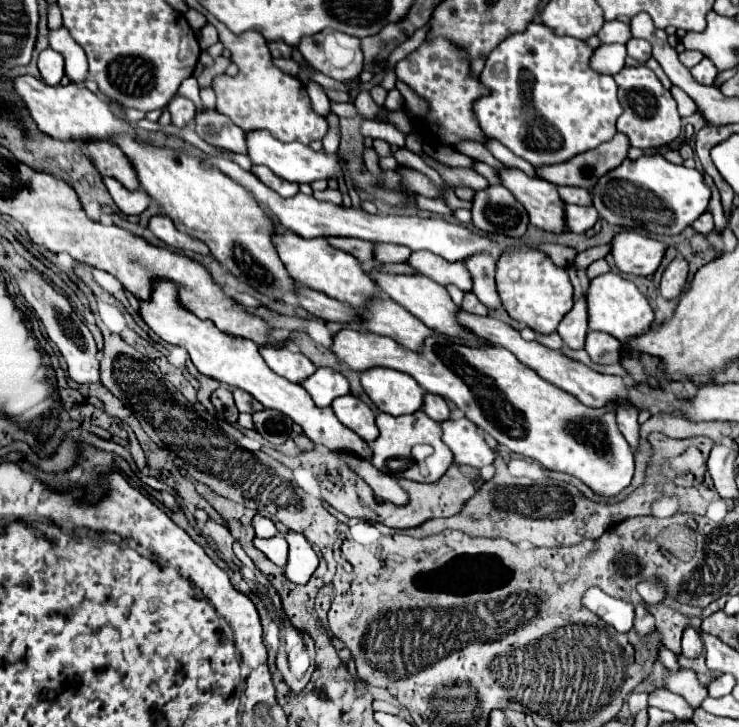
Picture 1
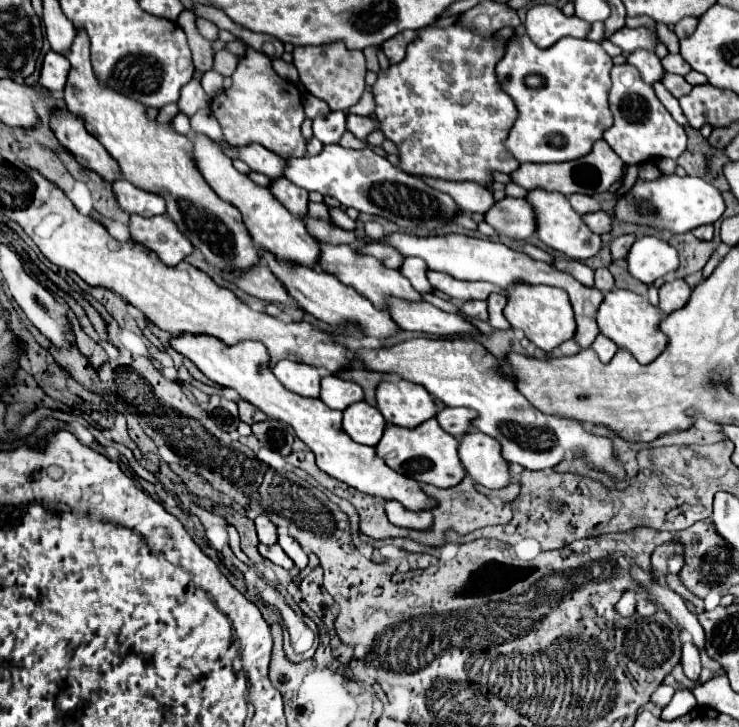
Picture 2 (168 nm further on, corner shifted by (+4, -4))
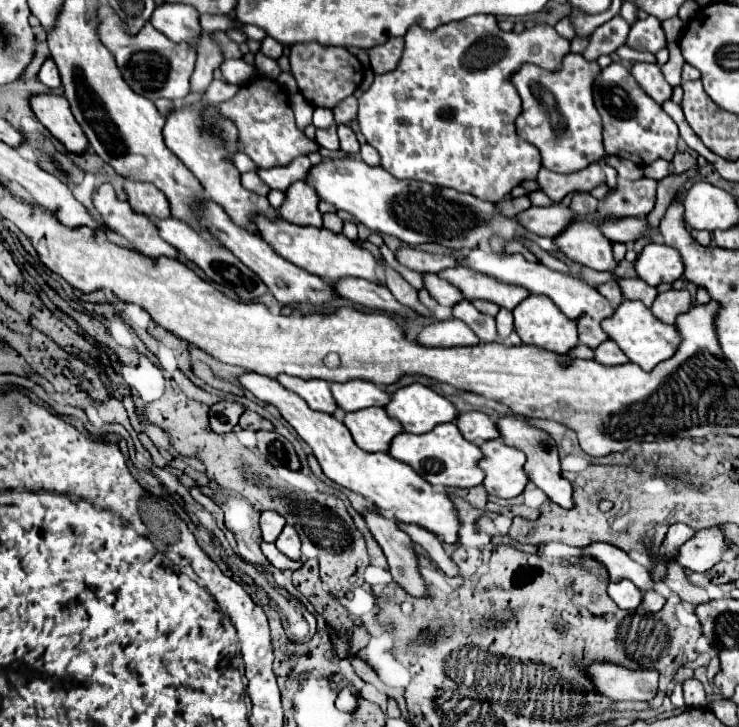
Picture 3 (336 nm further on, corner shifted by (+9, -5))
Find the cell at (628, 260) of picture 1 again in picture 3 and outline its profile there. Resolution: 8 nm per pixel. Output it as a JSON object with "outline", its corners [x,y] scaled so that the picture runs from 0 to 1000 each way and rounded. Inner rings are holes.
{"outline":[[[880,333],[869,341],[869,347],[858,360],[858,369],[863,382],[871,385],[877,393],[888,393],[893,388],[909,391],[926,374],[920,349],[907,338],[888,333]]]}

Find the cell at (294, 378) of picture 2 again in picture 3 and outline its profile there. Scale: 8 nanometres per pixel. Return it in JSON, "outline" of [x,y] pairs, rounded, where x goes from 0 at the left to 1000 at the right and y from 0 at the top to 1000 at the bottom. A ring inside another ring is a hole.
{"outline":[[[379,514],[373,523],[387,536],[411,547],[422,564],[433,564],[433,567],[444,567],[444,569],[455,567],[455,553],[449,553],[449,542],[447,542],[447,525],[411,523],[403,517],[390,517],[390,514]]]}

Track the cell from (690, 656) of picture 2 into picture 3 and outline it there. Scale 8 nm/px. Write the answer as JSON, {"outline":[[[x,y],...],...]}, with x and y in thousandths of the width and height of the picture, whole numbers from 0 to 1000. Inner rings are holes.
{"outline":[[[931,933],[923,938],[926,946],[926,963],[934,974],[955,974],[955,952],[945,933]]]}

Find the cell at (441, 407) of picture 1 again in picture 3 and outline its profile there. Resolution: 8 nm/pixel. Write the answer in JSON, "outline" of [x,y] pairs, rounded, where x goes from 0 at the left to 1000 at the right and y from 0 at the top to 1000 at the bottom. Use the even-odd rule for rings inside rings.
{"outline":[[[625,567],[617,572],[617,586],[622,597],[641,611],[674,602],[674,591],[668,578],[655,567]]]}

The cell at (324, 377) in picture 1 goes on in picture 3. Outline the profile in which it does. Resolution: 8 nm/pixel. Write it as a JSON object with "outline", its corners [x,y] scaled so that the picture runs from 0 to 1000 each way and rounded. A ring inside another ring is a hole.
{"outline":[[[474,523],[465,528],[449,528],[447,539],[455,550],[455,558],[465,567],[490,564],[498,558],[520,558],[520,553],[525,553],[525,542],[503,525]]]}

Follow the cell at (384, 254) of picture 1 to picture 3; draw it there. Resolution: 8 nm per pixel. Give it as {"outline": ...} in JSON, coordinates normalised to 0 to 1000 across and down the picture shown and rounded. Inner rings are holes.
{"outline":[[[574,374],[571,377],[571,382],[574,382],[574,396],[582,402],[582,407],[593,415],[593,418],[598,418],[598,421],[614,421],[617,415],[622,415],[628,407],[622,404],[622,399],[617,399],[612,391],[606,391],[606,388],[601,388],[601,385],[595,385],[590,377],[585,377],[585,374]]]}

